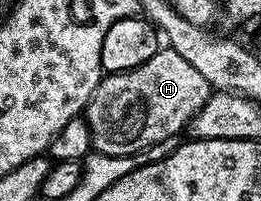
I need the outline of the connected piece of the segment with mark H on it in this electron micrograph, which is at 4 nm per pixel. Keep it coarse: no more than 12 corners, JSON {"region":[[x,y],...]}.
{"region":[[164,46],[104,74],[91,146],[133,157],[175,139],[212,93]]}

